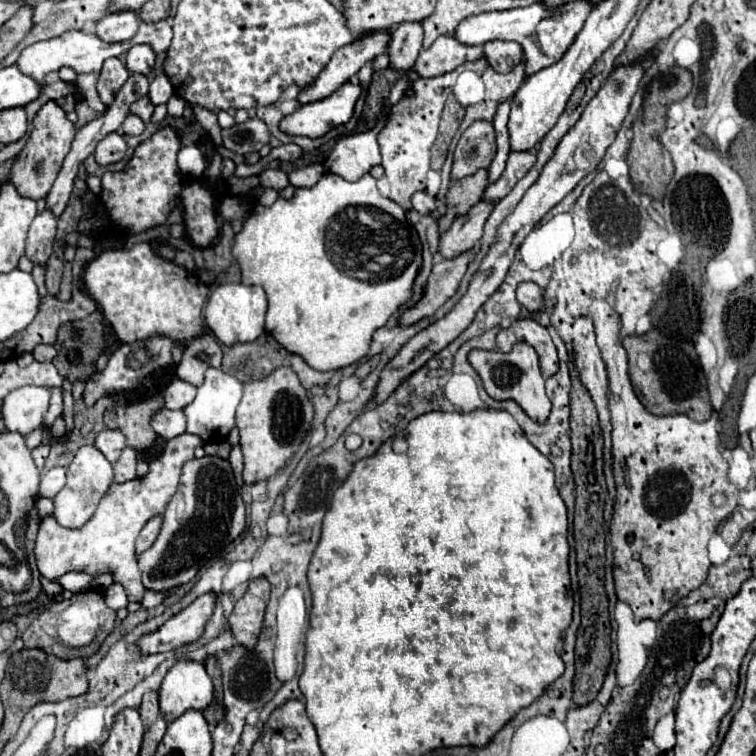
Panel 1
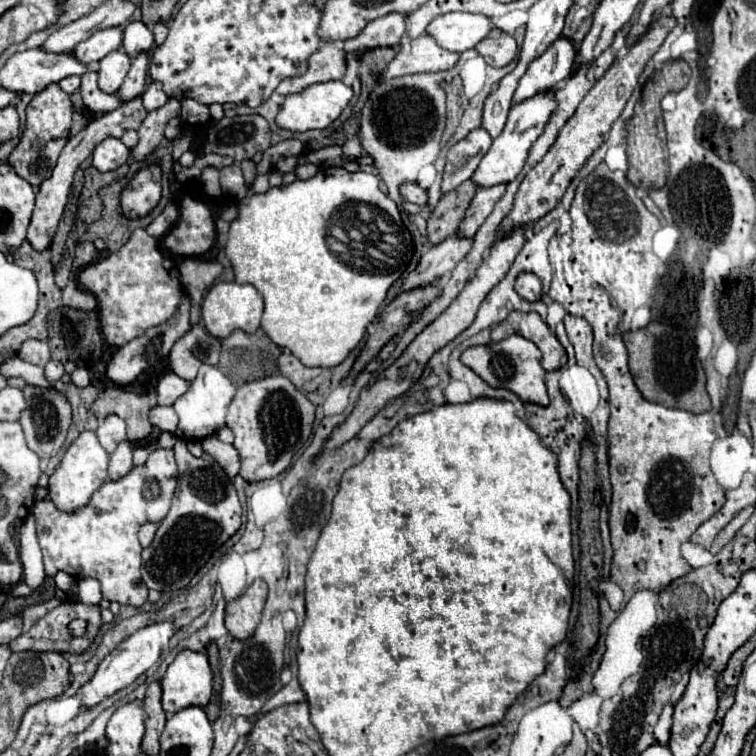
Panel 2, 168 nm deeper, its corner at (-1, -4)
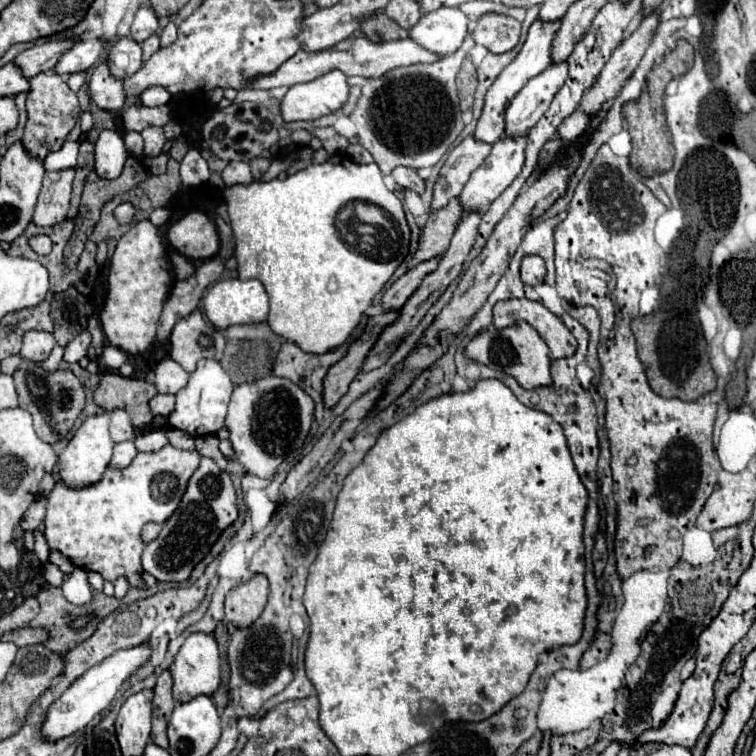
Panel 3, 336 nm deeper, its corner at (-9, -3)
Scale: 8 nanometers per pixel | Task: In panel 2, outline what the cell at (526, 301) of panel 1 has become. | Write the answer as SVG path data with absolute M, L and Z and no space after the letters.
M523 272L515 280L515 292L525 300L535 302L541 298L541 280L533 272Z

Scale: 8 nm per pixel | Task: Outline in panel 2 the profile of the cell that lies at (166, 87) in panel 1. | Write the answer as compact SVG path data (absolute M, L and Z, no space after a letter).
M151 82L151 84L145 88L145 92L141 94L141 100L143 100L145 110L151 112L151 110L161 108L161 106L167 102L167 94L163 92L163 88L161 88L159 82Z

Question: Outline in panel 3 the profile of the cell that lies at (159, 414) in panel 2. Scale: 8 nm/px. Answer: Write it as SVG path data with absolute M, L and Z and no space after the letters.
M155 395L149 405L151 405L153 415L169 417L173 413L173 409L175 409L175 397L173 395Z

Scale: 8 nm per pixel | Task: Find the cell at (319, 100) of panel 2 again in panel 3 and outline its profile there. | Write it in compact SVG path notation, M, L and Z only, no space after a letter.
M331 71L315 81L289 87L281 101L281 115L287 123L315 121L323 115L339 111L347 103L347 97L347 77L339 71Z

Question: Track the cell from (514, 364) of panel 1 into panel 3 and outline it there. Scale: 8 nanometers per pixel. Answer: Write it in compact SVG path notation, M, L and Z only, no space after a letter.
M525 321L513 325L513 327L505 327L501 331L497 331L495 327L485 329L483 333L475 335L469 345L465 347L465 355L469 355L469 359L479 361L491 369L503 371L511 377L515 377L519 381L519 385L523 385L523 389L537 389L537 387L547 387L551 385L551 375L549 375L549 349L545 345L545 341L539 337L539 333Z

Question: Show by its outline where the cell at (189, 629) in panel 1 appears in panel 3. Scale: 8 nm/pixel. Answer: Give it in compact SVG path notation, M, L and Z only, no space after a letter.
M147 641L133 645L131 649L119 649L111 657L107 657L103 663L91 667L87 673L83 673L51 707L47 713L47 719L43 723L43 735L47 739L63 739L67 735L73 735L75 731L85 729L95 715L99 715L103 709L109 707L109 703L115 699L121 685L135 675L149 659L151 659L151 647Z

